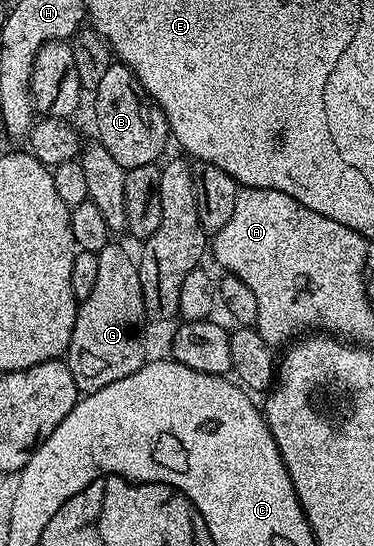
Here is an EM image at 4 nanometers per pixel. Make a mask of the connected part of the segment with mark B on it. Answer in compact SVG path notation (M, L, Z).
M114 60L107 68L103 80L99 80L93 98L93 114L97 117L97 134L96 141L103 144L103 148L107 148L107 152L111 152L111 157L121 165L124 170L131 168L139 168L143 164L154 164L158 161L157 157L165 150L165 145L170 145L171 135L169 125L165 119L165 113L157 106L152 98L148 97L144 90L137 84L135 72L131 72L131 68L126 66L124 62Z

